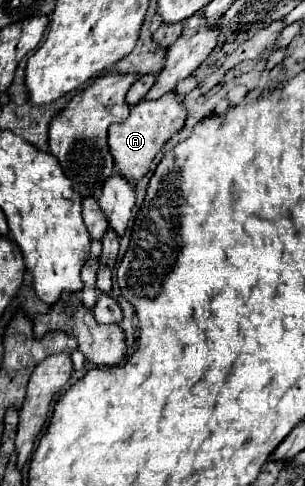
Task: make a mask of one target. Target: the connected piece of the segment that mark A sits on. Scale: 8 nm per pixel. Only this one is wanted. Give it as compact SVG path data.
M174 91L168 95L162 95L156 101L142 99L140 103L136 103L130 109L128 119L120 125L112 125L110 133L108 133L108 145L110 145L114 163L118 167L118 173L124 175L130 183L140 181L150 171L150 163L160 153L164 143L170 141L170 137L184 127L186 117L188 117L188 111L186 111L180 95Z

